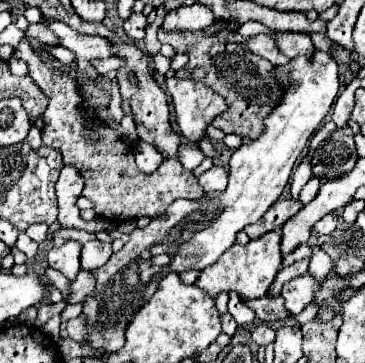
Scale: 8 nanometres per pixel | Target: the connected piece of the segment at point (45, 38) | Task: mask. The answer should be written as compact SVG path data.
M42 22L30 26L30 30L26 32L26 38L38 40L40 44L48 44L48 46L60 46L60 38L54 32L50 32L50 28L44 26Z

